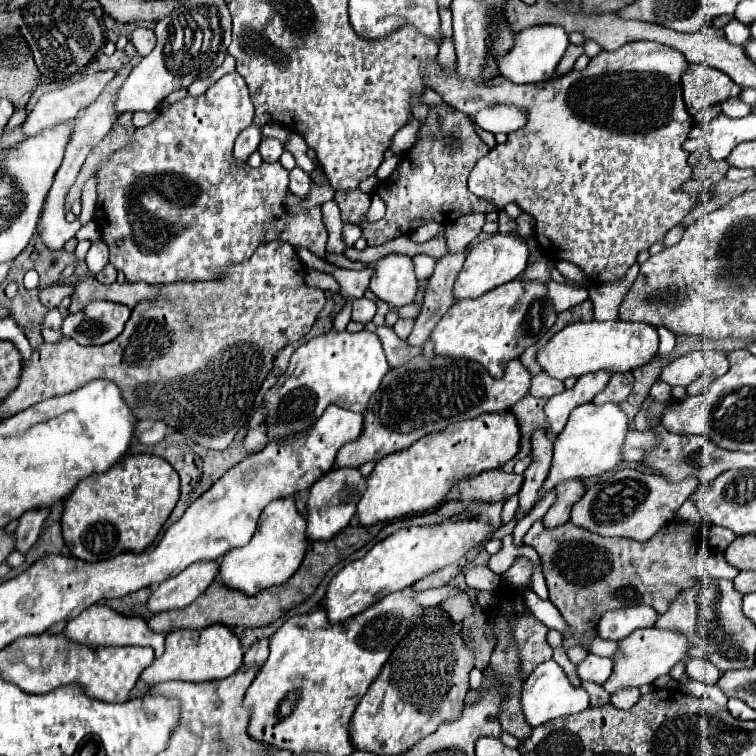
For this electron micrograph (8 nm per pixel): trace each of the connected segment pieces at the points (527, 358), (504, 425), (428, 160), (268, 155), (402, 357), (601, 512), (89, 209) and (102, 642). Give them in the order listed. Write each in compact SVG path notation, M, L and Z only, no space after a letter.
M531 346L527 352L523 352L523 354L519 356L519 360L521 360L521 364L523 364L525 368L529 368L529 372L539 374L539 372L541 372L541 366L539 366L537 360L535 360L535 352L537 352L537 348Z
M513 412L483 414L423 436L409 448L393 452L377 462L375 470L369 474L369 488L357 504L359 522L363 526L373 526L377 522L391 522L403 516L431 512L445 502L449 488L461 478L501 468L519 452L519 442L521 432Z
M447 104L431 106L429 116L419 120L417 142L405 154L401 154L397 170L387 180L381 180L375 188L375 194L379 194L387 204L385 218L373 224L365 220L365 212L369 210L369 194L363 194L361 190L335 192L341 218L343 222L359 224L369 246L379 246L401 234L411 234L415 228L427 222L441 220L443 226L449 226L463 214L495 212L493 204L477 198L467 188L469 172L487 152L489 148L475 134L475 122L469 114L463 114Z
M265 138L259 146L259 152L263 156L263 162L277 162L279 156L283 154L283 144L275 138Z
M369 322L365 326L366 329L372 330L381 338L383 342L383 350L387 354L387 362L391 368L395 366L403 366L407 364L411 358L415 358L417 354L421 354L421 348L413 348L409 344L405 344L401 338L397 338L397 334L393 332L393 328L387 328L387 326L375 326L372 322Z
M617 470L599 484L587 488L583 498L573 506L571 522L575 526L587 528L599 536L619 536L631 538L637 542L647 542L655 532L669 524L679 506L693 494L697 488L697 478L689 476L677 484L669 484L665 478L639 470Z
M91 176L87 182L85 182L85 188L83 188L83 196L81 196L81 204L83 204L83 210L81 210L81 216L79 220L83 224L87 224L89 220L93 220L93 212L95 212L95 202L97 202L97 178Z
M103 604L89 606L77 618L69 620L65 634L73 642L81 642L81 644L87 644L93 648L99 648L99 646L151 646L155 650L155 658L159 658L163 654L163 642L165 642L165 634L153 632L145 618L123 616L123 614L111 610L109 606L103 606Z

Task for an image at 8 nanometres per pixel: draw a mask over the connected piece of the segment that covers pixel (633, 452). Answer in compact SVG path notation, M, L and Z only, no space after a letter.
M629 430L625 436L625 442L621 446L621 456L625 462L639 462L641 456L645 456L645 452L649 448L653 448L653 444L657 444L657 438L653 436L653 432Z

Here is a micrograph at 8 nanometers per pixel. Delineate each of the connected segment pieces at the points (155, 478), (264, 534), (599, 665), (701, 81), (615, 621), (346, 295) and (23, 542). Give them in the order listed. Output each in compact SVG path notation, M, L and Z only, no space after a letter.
M135 454L121 458L103 474L83 478L65 500L63 538L71 554L85 562L109 560L123 552L149 548L179 500L179 474L159 456Z
M293 498L273 500L261 512L261 518L259 518L259 524L257 524L257 530L255 530L251 542L247 546L229 550L221 558L217 578L225 586L229 586L233 590L241 590L249 596L253 596L265 588L283 584L285 580L289 580L295 574L295 570L301 566L303 556L307 552L309 538L305 534L305 528L307 528L307 522L297 512Z
M589 654L577 668L575 668L577 676L581 680L589 680L595 684L605 684L605 680L611 676L613 672L613 662L611 658L603 658L603 656L595 656Z
M691 64L689 70L681 78L683 82L683 98L687 112L695 116L707 106L721 104L729 98L739 98L741 86L737 86L729 76L709 68L705 64Z
M629 606L629 608L621 608L621 610L609 610L609 612L605 612L605 616L601 616L597 634L603 640L619 642L637 628L653 626L657 616L659 614L649 606Z
M335 268L331 270L331 276L335 276L335 280L339 282L341 290L343 290L343 300L353 300L353 298L361 298L369 286L369 278L371 278L371 270L363 268L363 270L343 270L343 268Z
M49 508L29 510L25 512L25 516L21 516L19 526L17 526L17 550L19 552L25 554L37 542L47 516L49 516Z

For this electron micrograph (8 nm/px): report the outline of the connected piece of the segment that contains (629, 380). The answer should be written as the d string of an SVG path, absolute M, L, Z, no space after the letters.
M617 372L611 376L607 388L595 396L593 404L605 404L605 402L621 404L623 400L627 400L631 390L633 390L633 374L631 372Z

